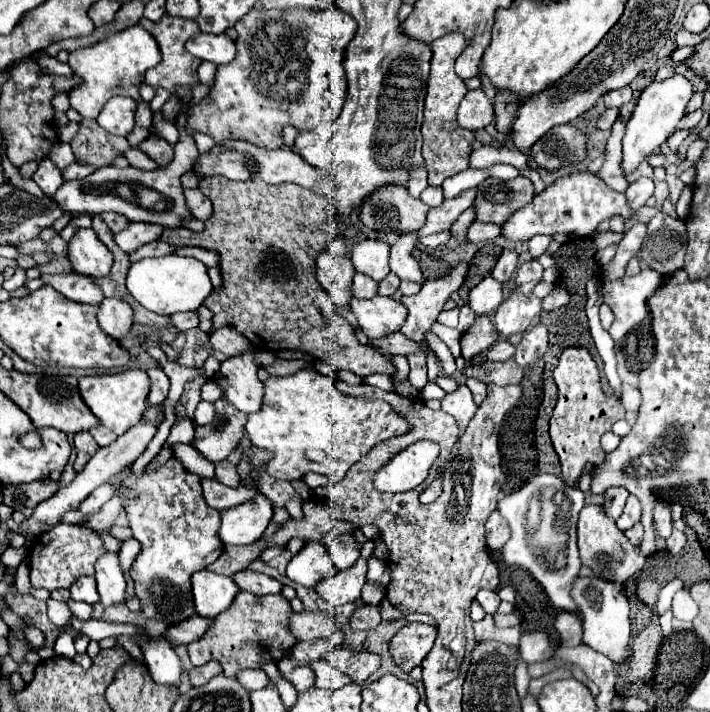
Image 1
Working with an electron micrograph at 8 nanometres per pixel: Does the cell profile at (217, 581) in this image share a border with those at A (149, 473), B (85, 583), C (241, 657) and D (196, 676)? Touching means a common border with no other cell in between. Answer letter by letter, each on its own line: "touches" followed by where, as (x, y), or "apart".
A: touches (191, 588)
B: apart
C: touches (229, 604)
D: apart

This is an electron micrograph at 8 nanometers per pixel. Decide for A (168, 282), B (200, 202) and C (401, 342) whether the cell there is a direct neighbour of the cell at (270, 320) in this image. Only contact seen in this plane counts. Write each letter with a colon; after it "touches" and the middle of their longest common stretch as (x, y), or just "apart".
A: touches (207, 296)
B: touches (210, 200)
C: touches (378, 350)

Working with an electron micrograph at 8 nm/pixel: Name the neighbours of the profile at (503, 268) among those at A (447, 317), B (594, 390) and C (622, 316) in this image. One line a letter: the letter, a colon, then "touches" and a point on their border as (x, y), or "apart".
A: apart
B: apart
C: apart

